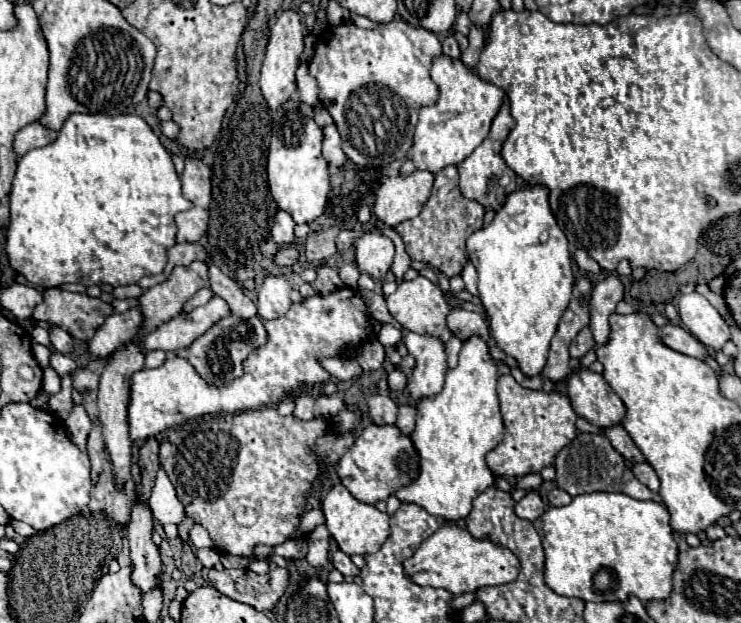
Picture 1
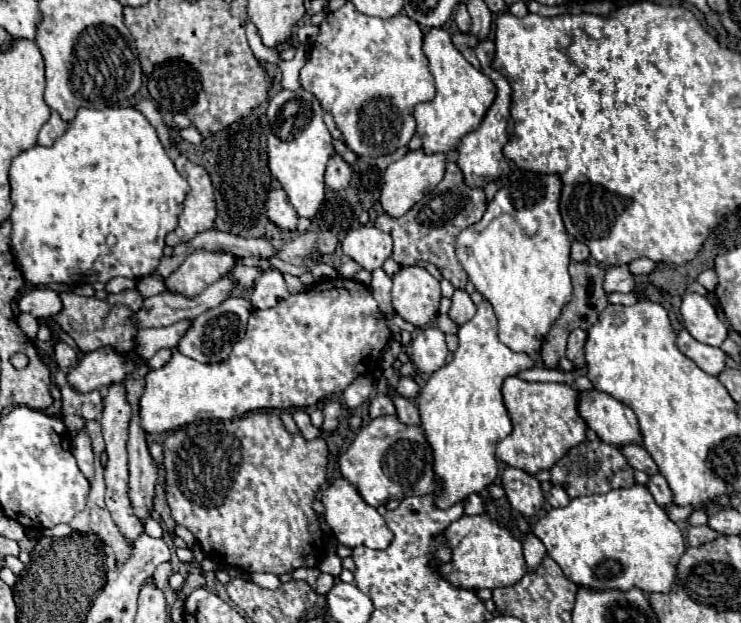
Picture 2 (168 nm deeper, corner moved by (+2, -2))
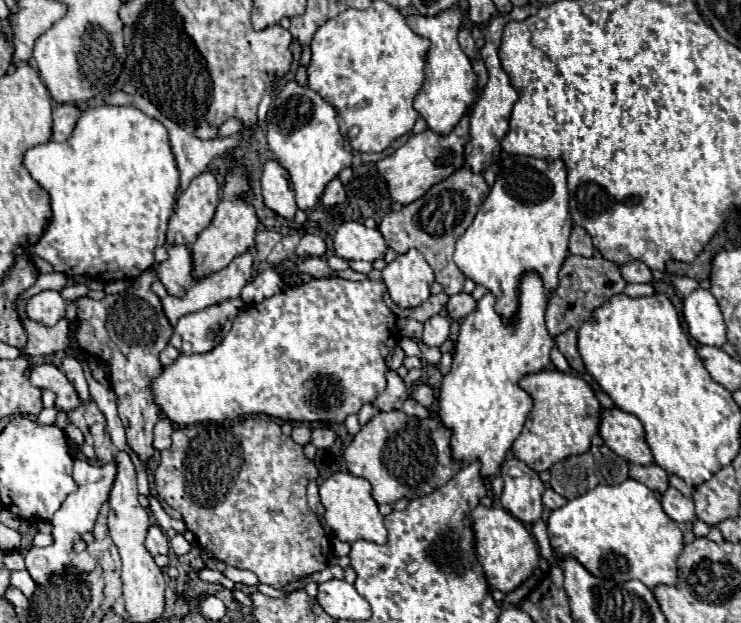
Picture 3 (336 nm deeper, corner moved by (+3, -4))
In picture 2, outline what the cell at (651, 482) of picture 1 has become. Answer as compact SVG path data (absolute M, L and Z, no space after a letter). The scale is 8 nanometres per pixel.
M653 475L649 479L647 489L651 491L651 495L655 497L655 501L657 501L659 507L667 509L667 507L673 505L673 493L671 493L671 489L669 489L669 485L667 485L667 481L665 481L663 475Z

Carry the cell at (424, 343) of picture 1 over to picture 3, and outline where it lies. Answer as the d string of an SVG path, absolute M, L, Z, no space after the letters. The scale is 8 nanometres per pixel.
M434 315L424 323L424 345L426 347L440 347L450 335L450 321L442 315Z

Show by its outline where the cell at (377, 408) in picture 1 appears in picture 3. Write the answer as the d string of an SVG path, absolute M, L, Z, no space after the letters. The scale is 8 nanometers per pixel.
M388 369L386 373L386 389L372 401L372 405L378 411L392 411L392 409L402 409L402 403L408 399L408 389L404 381L398 377L396 371Z

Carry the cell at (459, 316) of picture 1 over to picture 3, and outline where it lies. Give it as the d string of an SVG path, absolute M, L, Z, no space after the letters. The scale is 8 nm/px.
M456 293L456 295L450 297L450 301L448 301L448 305L446 305L446 311L448 311L450 319L460 321L460 319L464 319L470 311L474 311L474 307L476 307L476 301L474 301L472 295L468 295L468 293Z

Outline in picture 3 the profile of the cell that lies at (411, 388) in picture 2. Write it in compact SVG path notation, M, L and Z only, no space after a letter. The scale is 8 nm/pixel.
M418 383L418 385L412 389L410 397L416 399L416 401L418 401L420 405L424 405L424 407L430 407L430 405L434 403L434 391L432 391L428 385L422 385L422 383Z

